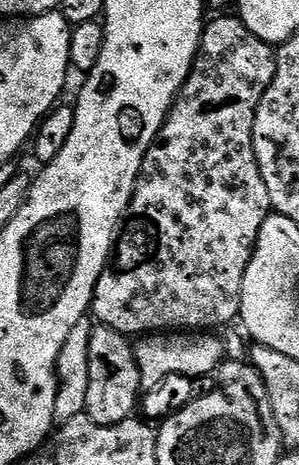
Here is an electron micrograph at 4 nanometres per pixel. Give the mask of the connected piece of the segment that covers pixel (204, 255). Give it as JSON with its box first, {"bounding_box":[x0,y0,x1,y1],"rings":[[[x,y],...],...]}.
{"bounding_box":[90,16,276,336],"rings":[[[216,16],[213,22],[209,21],[204,27],[202,36],[200,37],[200,46],[196,49],[196,59],[192,65],[192,71],[188,73],[188,79],[184,82],[179,94],[176,96],[176,102],[172,105],[172,111],[169,112],[168,118],[164,121],[164,126],[160,130],[160,135],[156,137],[152,147],[146,152],[146,156],[142,160],[142,168],[140,174],[136,178],[136,187],[132,193],[132,199],[128,205],[128,213],[124,215],[120,229],[116,236],[116,241],[112,244],[112,257],[109,258],[107,266],[105,266],[102,276],[98,280],[98,284],[94,288],[94,296],[92,297],[92,305],[90,314],[93,319],[101,326],[109,326],[110,329],[118,331],[125,336],[151,336],[157,332],[212,332],[217,328],[215,326],[224,326],[227,322],[236,322],[240,317],[240,301],[242,300],[242,280],[246,276],[246,268],[250,264],[250,260],[254,256],[254,248],[258,244],[258,232],[262,232],[262,224],[266,224],[269,214],[273,213],[272,201],[270,200],[270,192],[266,192],[266,180],[262,180],[262,172],[256,163],[256,153],[254,152],[254,116],[258,112],[258,104],[262,100],[262,96],[266,92],[266,88],[270,88],[270,80],[274,80],[276,75],[276,50],[273,43],[266,40],[258,40],[258,36],[254,36],[254,32],[250,32],[250,28],[246,28],[246,24],[242,24],[242,20],[238,16],[232,18],[224,18],[228,16]]]}

